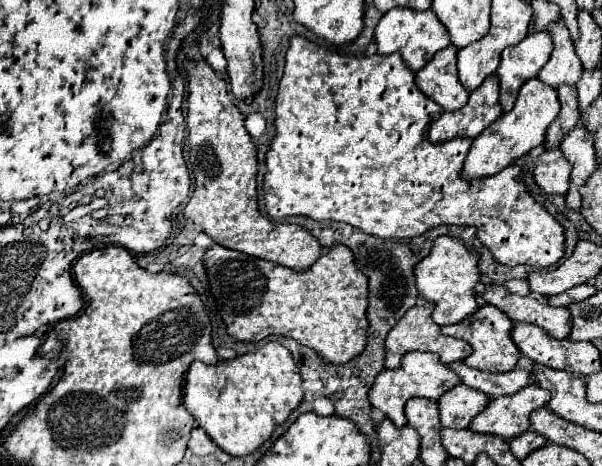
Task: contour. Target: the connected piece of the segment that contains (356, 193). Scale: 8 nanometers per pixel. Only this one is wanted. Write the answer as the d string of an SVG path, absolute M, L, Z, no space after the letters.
M293 36L285 60L287 60L285 72L283 72L283 78L279 82L279 94L275 100L275 130L277 130L277 134L269 146L269 152L267 152L267 174L265 174L265 184L263 184L267 214L273 220L283 220L287 216L307 216L313 220L335 220L335 222L351 224L351 226L363 230L365 234L373 234L379 238L415 238L415 236L421 236L435 226L451 226L451 224L455 224L455 226L479 226L477 238L491 250L493 258L499 264L519 266L519 264L525 264L525 258L533 258L533 254L535 254L535 258L541 262L527 264L527 266L549 268L565 256L565 228L525 190L525 184L521 181L521 168L519 166L507 166L505 170L501 170L493 176L477 178L477 180L469 182L469 180L461 178L461 168L463 168L465 154L471 146L471 138L463 136L463 138L453 138L453 140L441 142L441 144L431 144L427 140L427 128L433 120L437 120L441 116L441 108L433 100L425 98L425 94L421 94L421 90L415 88L415 74L405 66L401 54L343 56L343 54L327 50L325 46L309 42L303 36Z

